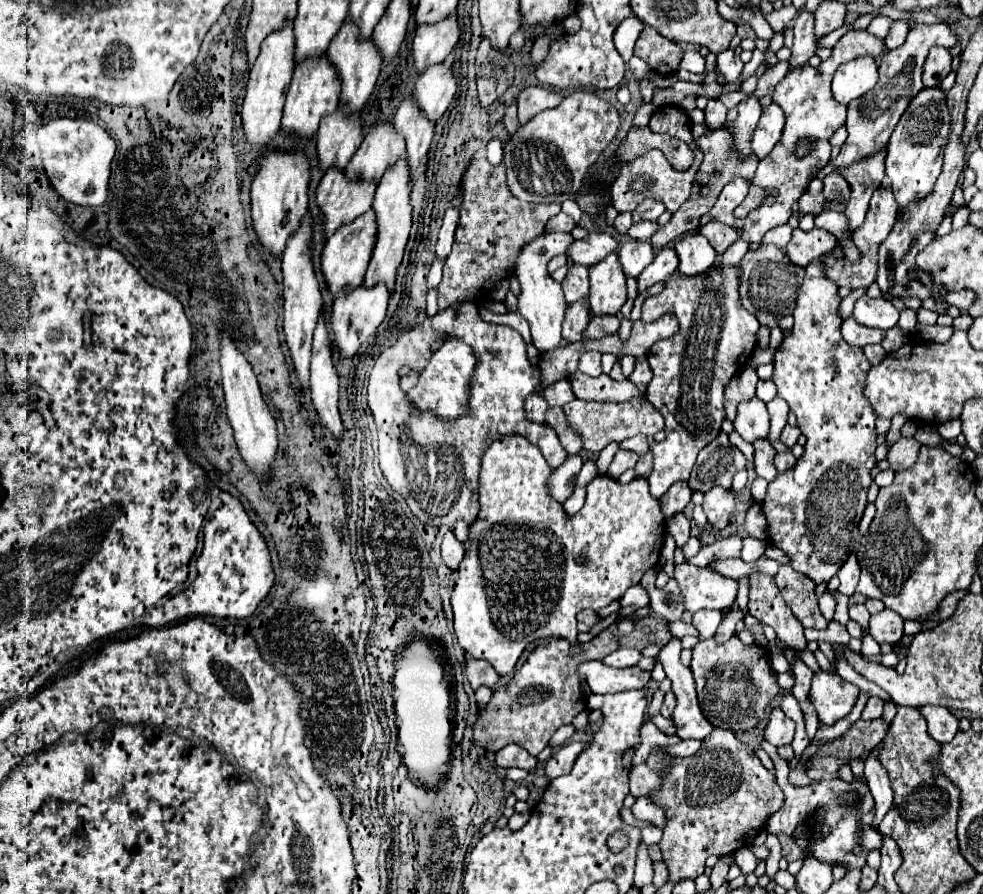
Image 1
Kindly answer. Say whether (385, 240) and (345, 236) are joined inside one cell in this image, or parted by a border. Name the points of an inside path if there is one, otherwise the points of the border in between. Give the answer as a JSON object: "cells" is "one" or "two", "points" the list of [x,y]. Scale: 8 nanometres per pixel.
{"cells":"two","points":[[363,284],[368,265],[370,264],[372,258],[372,253],[376,244],[377,235],[376,212],[373,212],[373,210],[371,210]]}

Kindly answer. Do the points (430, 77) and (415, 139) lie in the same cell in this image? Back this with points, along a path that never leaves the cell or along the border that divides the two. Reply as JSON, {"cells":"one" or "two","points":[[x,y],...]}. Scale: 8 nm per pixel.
{"cells":"two","points":[[413,94],[416,103],[420,106],[420,109],[427,115],[427,118],[431,119],[435,124]]}

